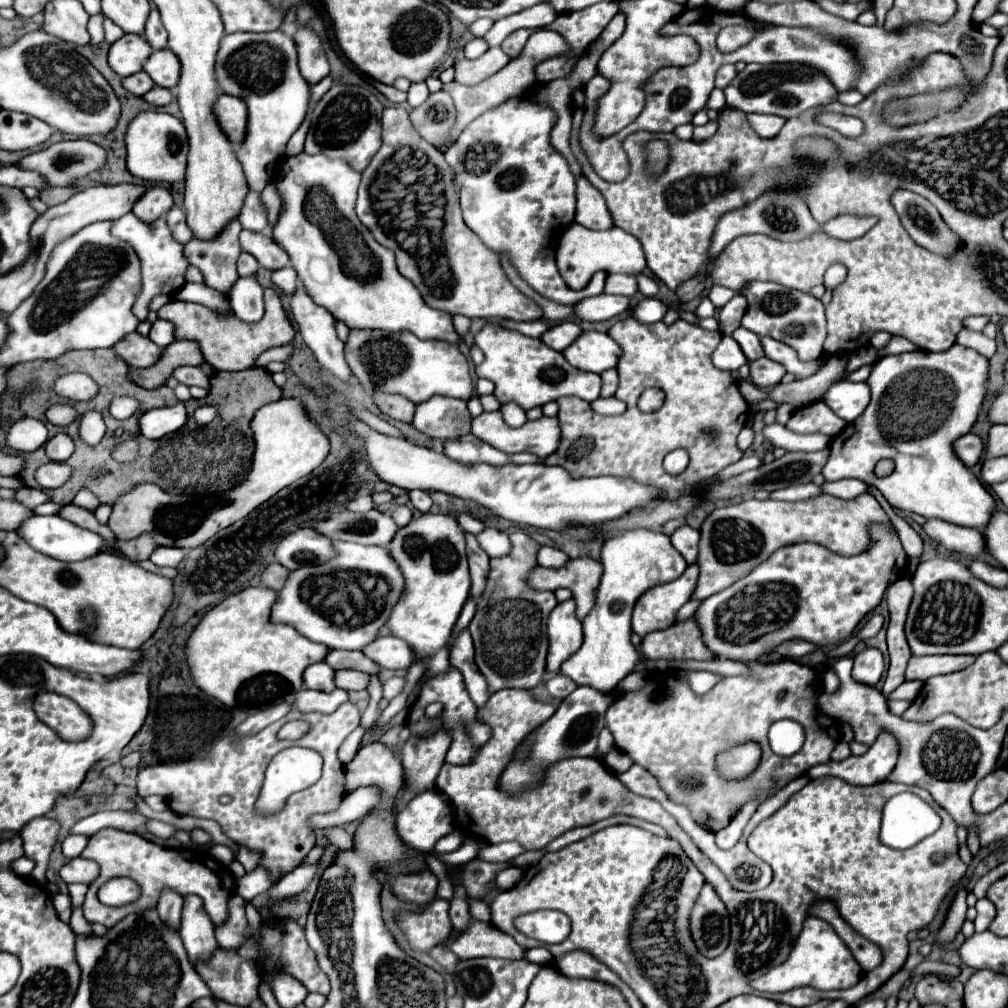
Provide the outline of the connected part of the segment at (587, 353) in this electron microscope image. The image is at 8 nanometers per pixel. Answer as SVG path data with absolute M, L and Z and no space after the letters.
M585 331L571 347L563 351L563 355L577 369L603 373L617 367L621 347L607 333Z

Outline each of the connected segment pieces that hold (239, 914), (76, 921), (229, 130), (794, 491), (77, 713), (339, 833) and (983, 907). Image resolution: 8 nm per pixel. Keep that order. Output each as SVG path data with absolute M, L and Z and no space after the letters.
M233 895L229 899L229 919L215 929L219 947L239 949L247 939L247 917L245 917L245 899Z
M77 909L77 911L71 915L71 919L69 919L69 927L71 927L77 935L93 935L93 929L91 929L91 925L85 921L81 909Z
M221 95L215 105L217 119L233 145L241 145L247 131L247 105L239 97Z
M803 483L803 485L795 485L795 487L787 487L781 491L771 493L771 499L783 499L783 501L805 501L805 499L813 499L817 495L821 495L821 487L815 483Z
M41 693L35 697L35 713L63 741L83 741L91 735L91 717L67 697Z
M335 827L335 829L327 829L327 831L325 831L325 837L331 839L331 843L335 843L335 845L339 845L339 847L345 847L345 849L351 849L351 847L353 847L353 839L351 839L351 835L349 835L347 831L339 829L339 827Z
M979 899L977 901L977 917L975 917L975 931L987 931L991 921L995 919L995 905L989 899Z

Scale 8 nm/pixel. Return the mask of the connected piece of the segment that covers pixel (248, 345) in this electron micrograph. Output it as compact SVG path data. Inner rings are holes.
M265 289L265 315L261 321L257 323L245 323L239 321L239 317L235 317L235 313L227 313L221 315L205 305L199 303L185 303L185 301L171 301L167 305L163 305L163 309L159 309L159 317L167 319L175 325L175 335L177 339L191 339L197 341L203 355L205 355L205 363L201 369L203 373L211 375L213 367L217 371L243 371L243 369L251 369L257 361L257 357L271 349L271 347L281 347L281 345L289 345L295 337L295 329L287 317L287 313L283 311L279 293L275 289Z

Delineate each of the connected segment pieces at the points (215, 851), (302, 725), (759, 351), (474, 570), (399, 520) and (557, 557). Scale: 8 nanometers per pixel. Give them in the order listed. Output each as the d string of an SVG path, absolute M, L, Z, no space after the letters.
M213 845L213 847L209 849L209 853L211 853L219 863L223 863L223 865L231 865L231 861L235 859L235 857L233 857L233 851L231 851L227 845Z
M289 721L279 729L279 737L281 739L289 739L289 741L297 740L303 737L309 730L309 726L304 721Z
M739 327L739 329L735 329L733 339L739 343L739 347L743 349L743 353L749 361L755 361L755 359L765 355L763 347L761 347L761 341L759 341L759 335L755 335L753 331L747 331L747 329Z
M465 533L467 553L469 553L469 571L471 571L471 599L479 599L485 589L485 581L489 575L489 557L479 547L475 535Z
M399 505L399 507L393 511L393 519L395 519L395 523L397 523L399 527L403 527L403 525L407 525L407 523L413 519L413 513L411 513L409 507Z
M541 547L539 557L537 557L537 561L539 561L541 567L551 567L551 569L563 567L569 559L571 559L571 557L569 557L565 551L555 549L555 547Z

